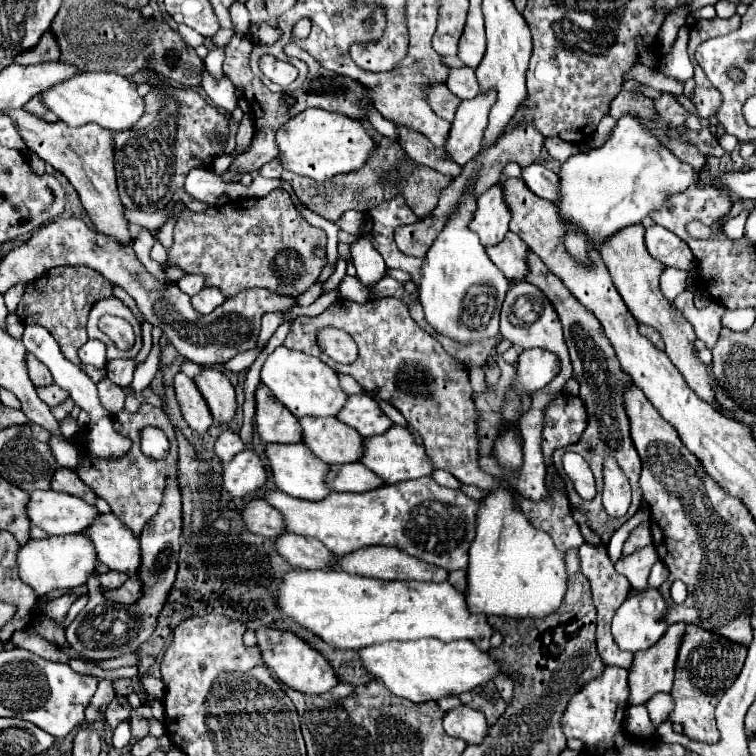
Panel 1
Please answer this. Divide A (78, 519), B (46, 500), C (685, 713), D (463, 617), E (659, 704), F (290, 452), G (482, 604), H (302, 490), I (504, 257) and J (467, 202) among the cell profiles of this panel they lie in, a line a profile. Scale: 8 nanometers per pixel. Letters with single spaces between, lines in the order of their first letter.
A B
C
D
E
F H
G
I
J

